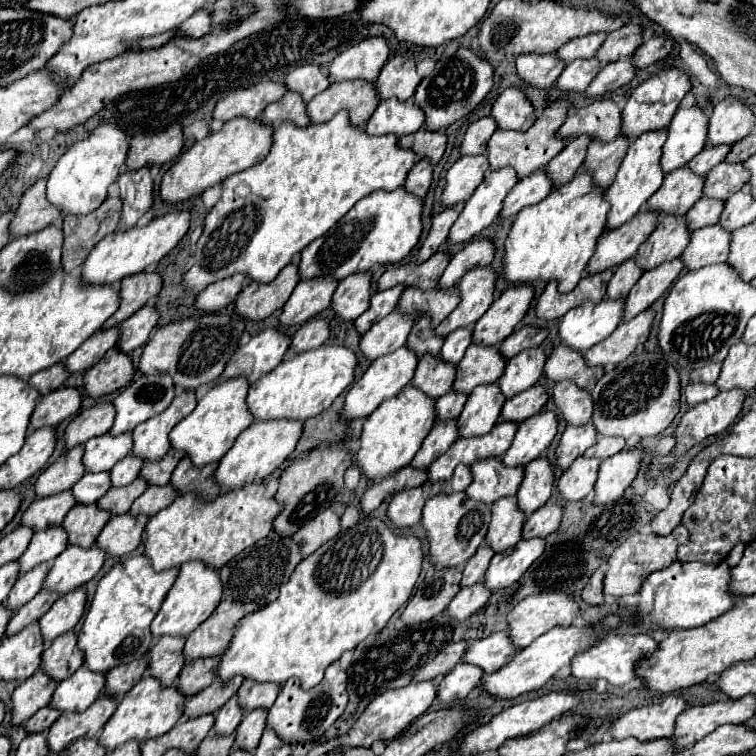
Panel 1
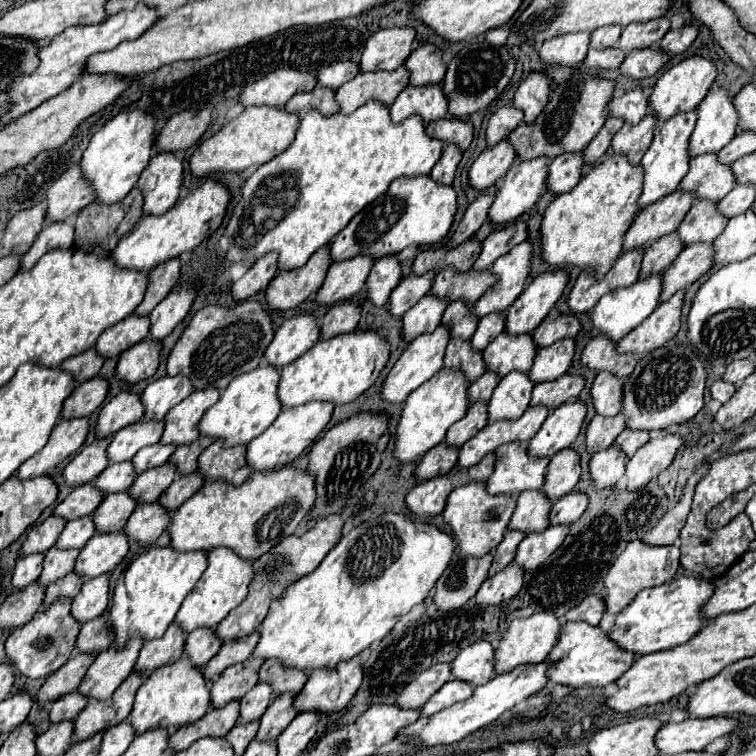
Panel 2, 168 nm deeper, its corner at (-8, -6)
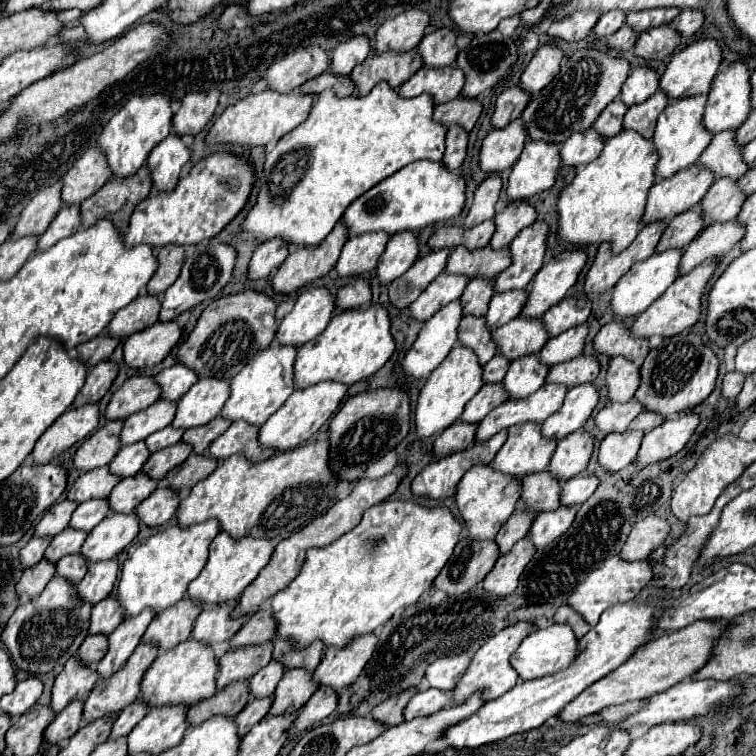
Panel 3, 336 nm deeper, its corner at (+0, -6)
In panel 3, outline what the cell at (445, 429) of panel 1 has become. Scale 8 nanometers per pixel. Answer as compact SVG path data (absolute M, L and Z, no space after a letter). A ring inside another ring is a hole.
M500 383L482 385L482 389L466 405L460 421L462 423L478 423L486 417L486 413L490 413L494 407L498 407L504 401L506 401L506 391L502 391Z

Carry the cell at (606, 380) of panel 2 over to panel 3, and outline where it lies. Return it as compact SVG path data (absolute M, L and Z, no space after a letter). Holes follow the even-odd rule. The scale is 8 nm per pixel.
M622 357L610 359L606 373L606 389L606 399L610 403L630 401L634 397L634 391L638 389L638 365Z

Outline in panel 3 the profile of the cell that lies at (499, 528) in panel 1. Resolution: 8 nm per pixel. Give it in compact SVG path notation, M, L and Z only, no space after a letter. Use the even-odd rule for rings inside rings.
M540 471L538 475L528 475L522 479L522 497L520 501L528 511L534 511L534 515L542 511L554 511L560 507L560 485L548 471Z

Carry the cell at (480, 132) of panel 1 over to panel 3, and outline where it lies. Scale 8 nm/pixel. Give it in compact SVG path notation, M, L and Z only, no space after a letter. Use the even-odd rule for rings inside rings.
M510 87L504 93L500 93L496 99L494 115L492 115L492 127L502 129L502 127L510 125L514 119L520 117L520 113L528 105L528 101L530 101L530 97L520 87Z

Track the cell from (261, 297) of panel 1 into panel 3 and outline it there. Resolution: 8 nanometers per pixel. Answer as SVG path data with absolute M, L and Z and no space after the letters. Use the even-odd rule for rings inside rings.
M338 221L338 227L334 227L334 231L330 231L330 235L326 235L326 239L318 247L308 247L308 251L290 251L290 255L274 275L274 291L288 295L328 275L328 271L338 261L344 243L346 227L342 221Z

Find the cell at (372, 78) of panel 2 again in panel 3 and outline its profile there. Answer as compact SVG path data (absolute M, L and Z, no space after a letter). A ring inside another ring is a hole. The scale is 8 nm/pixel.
M412 49L404 55L402 53L370 55L364 63L360 63L352 69L350 79L356 85L356 95L362 97L380 81L386 81L392 89L398 89L420 67L422 67L422 59L420 59L420 55L416 55L416 49Z

